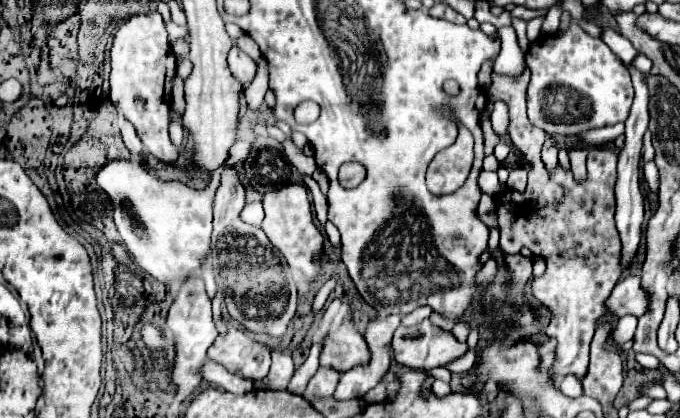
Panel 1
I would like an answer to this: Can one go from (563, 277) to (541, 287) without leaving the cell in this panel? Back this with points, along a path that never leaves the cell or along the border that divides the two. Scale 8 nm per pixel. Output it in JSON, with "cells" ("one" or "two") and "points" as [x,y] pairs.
{"cells":"one","points":[[553,284]]}

